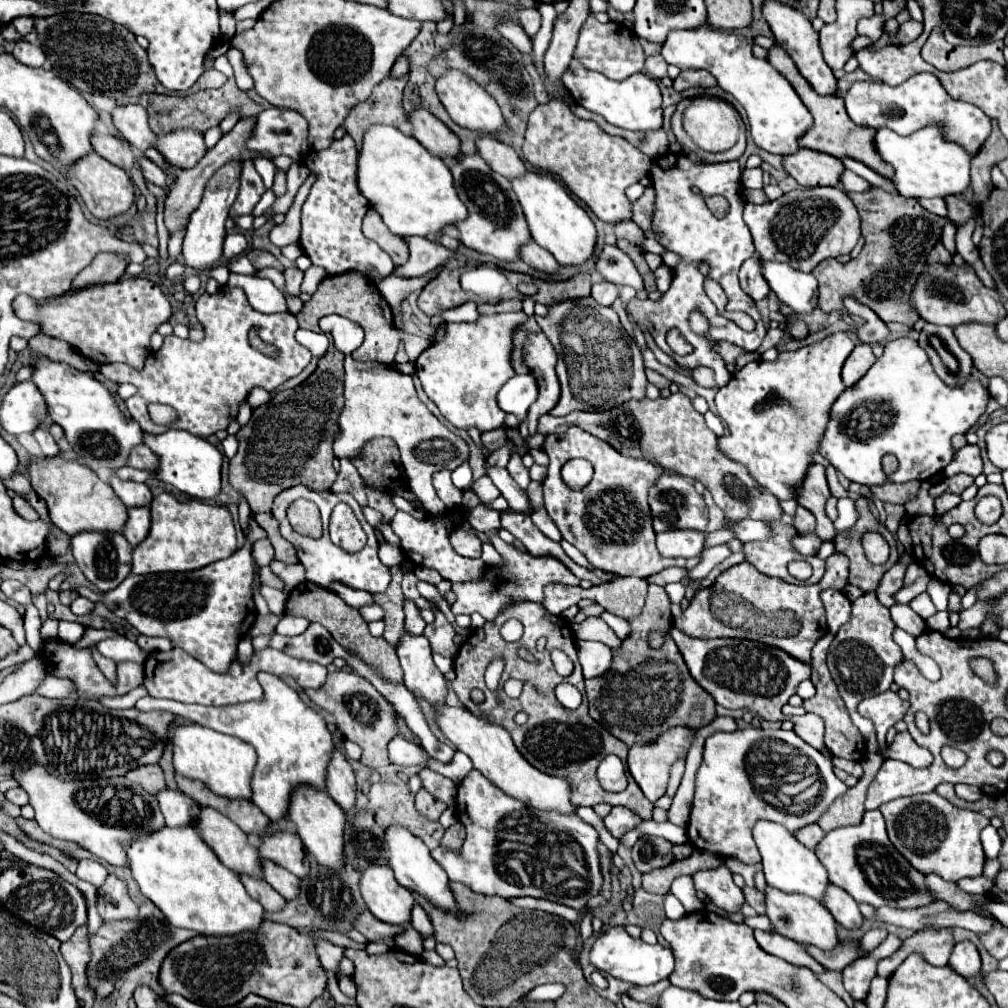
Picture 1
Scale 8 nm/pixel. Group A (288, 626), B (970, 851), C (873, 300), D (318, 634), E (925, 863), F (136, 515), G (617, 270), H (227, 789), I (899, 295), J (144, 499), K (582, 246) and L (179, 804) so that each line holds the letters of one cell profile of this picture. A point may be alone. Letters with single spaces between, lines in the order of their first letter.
A
B E
C I
D
F
G
H
J
K
L

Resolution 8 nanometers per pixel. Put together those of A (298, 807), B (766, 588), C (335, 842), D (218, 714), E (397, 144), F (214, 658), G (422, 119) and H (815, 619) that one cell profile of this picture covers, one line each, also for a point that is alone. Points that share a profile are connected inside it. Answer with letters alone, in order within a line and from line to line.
A C
B H
D
E
F
G

